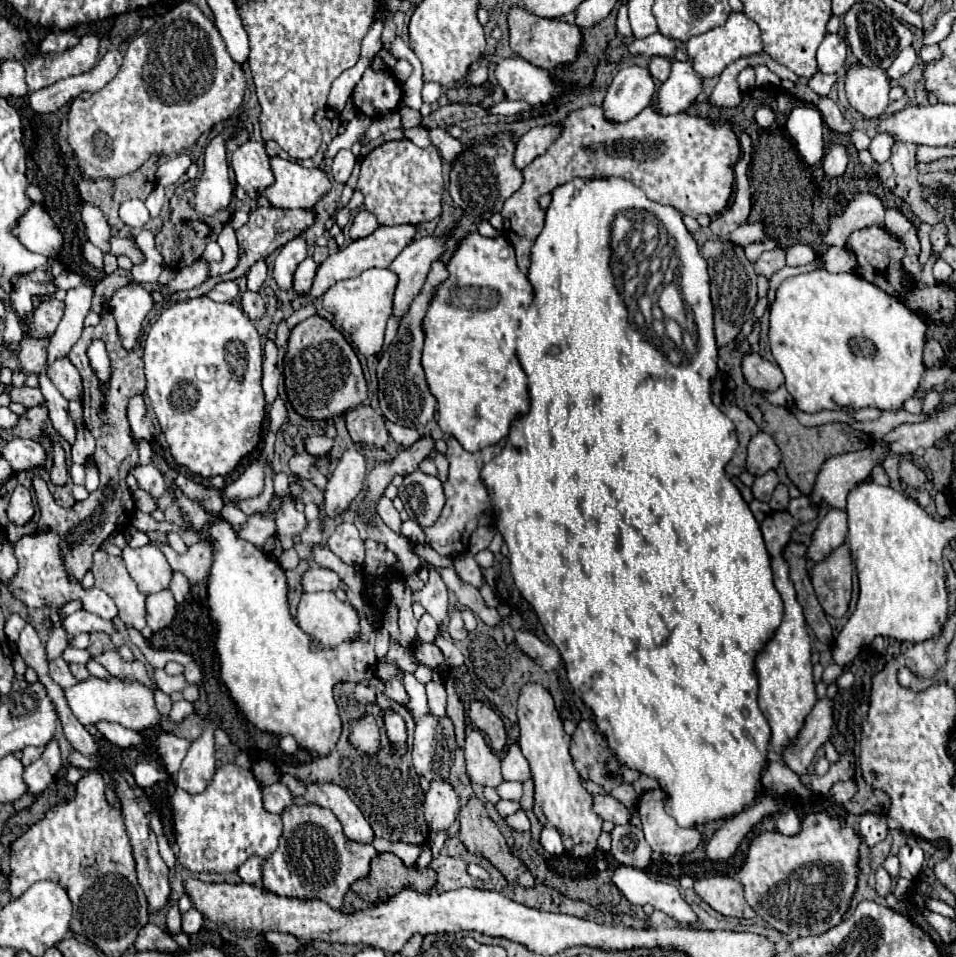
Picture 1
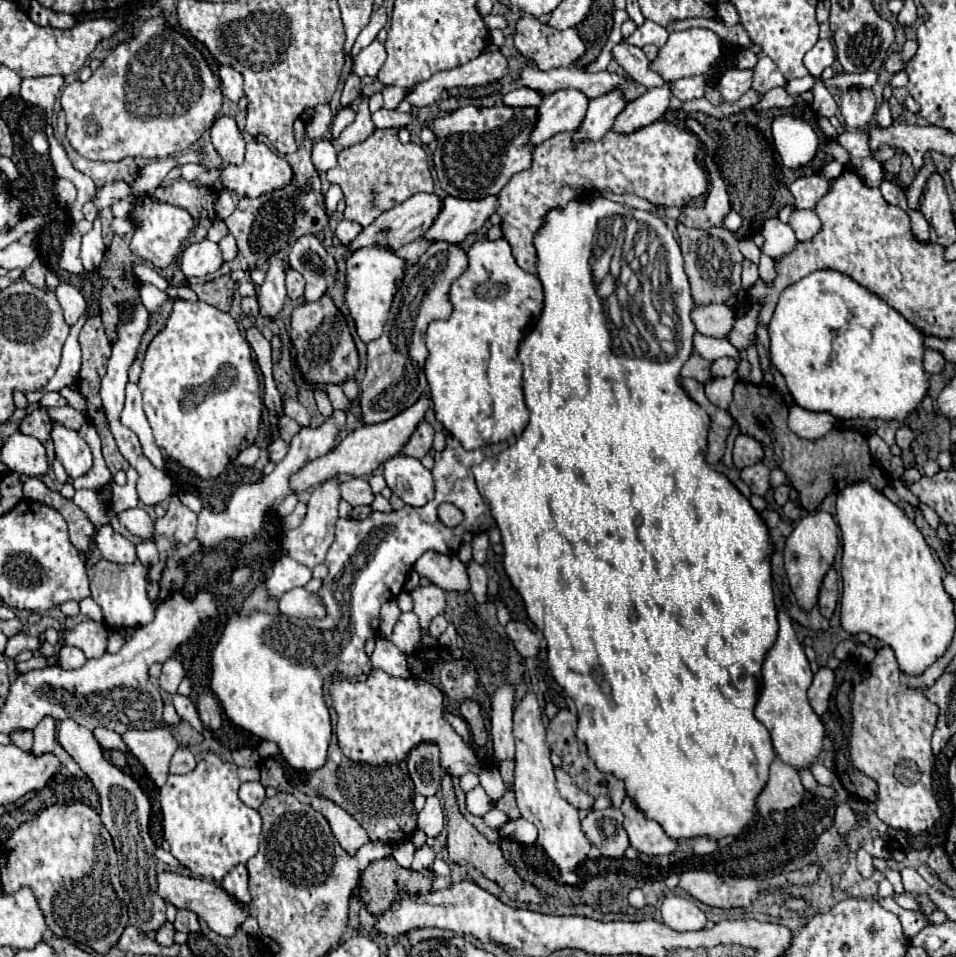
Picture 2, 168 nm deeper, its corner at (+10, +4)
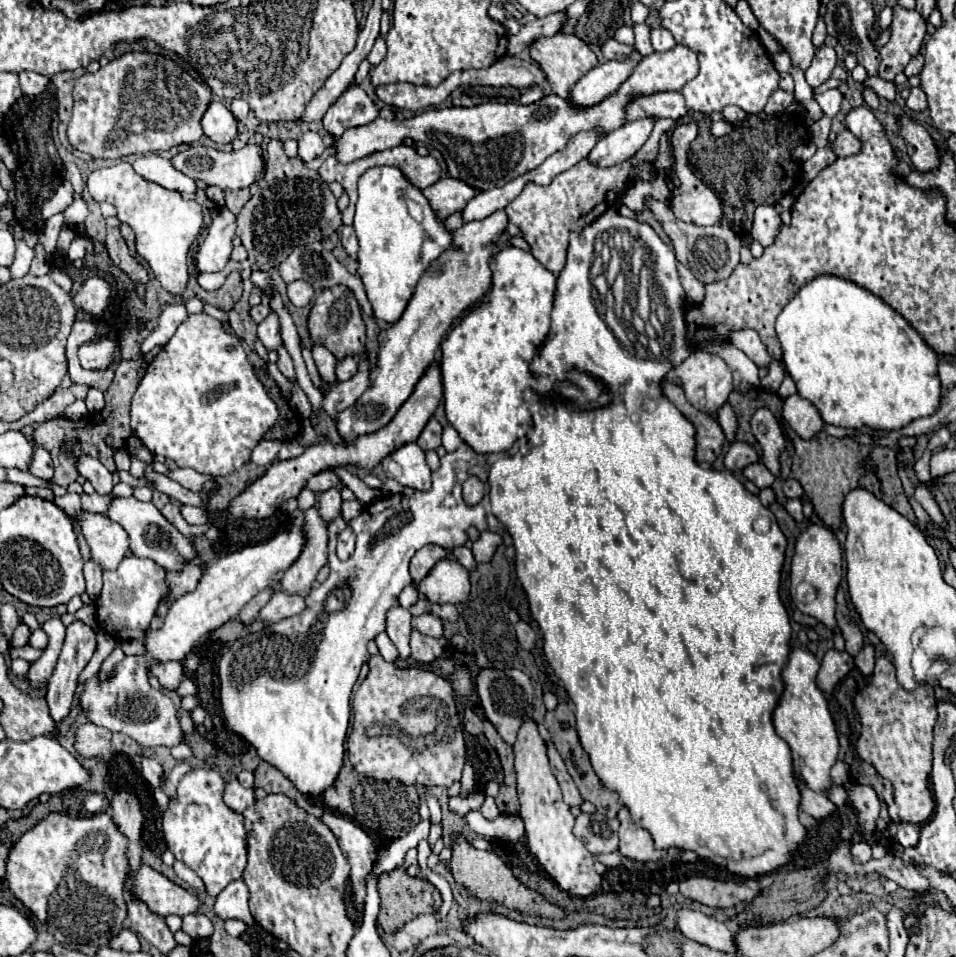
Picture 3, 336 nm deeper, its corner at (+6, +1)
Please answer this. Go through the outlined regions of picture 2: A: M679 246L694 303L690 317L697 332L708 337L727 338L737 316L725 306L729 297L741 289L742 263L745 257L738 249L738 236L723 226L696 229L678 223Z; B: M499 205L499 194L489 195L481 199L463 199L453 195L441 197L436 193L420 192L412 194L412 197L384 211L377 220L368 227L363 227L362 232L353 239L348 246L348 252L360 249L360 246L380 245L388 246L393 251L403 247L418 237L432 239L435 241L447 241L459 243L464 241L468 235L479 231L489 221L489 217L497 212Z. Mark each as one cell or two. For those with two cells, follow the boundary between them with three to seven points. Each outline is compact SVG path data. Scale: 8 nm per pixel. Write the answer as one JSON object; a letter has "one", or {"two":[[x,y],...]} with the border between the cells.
{"A":{"two":[[695,303],[716,302],[724,304]]},"B":{"two":[[443,198],[439,213],[423,236]]}}

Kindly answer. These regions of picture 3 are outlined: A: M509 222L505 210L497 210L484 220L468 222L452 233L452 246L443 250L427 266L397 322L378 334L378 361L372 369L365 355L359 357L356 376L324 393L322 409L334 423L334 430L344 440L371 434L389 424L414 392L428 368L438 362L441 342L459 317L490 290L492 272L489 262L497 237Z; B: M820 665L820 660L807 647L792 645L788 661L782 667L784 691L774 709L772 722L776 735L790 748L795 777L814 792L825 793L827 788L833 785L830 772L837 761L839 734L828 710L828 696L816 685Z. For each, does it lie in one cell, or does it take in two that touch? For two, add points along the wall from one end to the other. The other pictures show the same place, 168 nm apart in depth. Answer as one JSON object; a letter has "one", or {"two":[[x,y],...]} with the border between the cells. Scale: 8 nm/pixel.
{"A":{"two":[[370,369],[368,371],[367,387],[357,400],[336,417],[335,423]]},"B":"one"}

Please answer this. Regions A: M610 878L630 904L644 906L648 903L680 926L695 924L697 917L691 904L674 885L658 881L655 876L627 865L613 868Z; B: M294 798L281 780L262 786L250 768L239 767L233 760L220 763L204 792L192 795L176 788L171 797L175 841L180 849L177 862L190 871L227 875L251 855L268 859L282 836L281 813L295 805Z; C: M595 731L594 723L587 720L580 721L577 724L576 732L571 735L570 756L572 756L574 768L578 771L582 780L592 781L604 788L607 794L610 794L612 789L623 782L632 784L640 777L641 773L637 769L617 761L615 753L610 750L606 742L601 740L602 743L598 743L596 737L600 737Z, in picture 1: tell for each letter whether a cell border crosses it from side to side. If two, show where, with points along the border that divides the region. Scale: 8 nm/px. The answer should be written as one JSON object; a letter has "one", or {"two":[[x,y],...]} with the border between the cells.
{"A":"one","B":{"two":[[263,786],[261,793],[264,807],[269,812],[280,814]]},"C":"one"}

